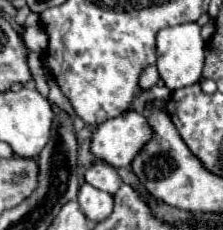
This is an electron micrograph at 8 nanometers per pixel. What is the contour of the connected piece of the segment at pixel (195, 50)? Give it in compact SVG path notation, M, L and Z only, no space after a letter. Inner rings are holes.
M197 23L165 27L157 33L157 69L159 69L161 79L171 91L193 85L201 79L203 49L205 49L205 41L201 37L201 27Z

